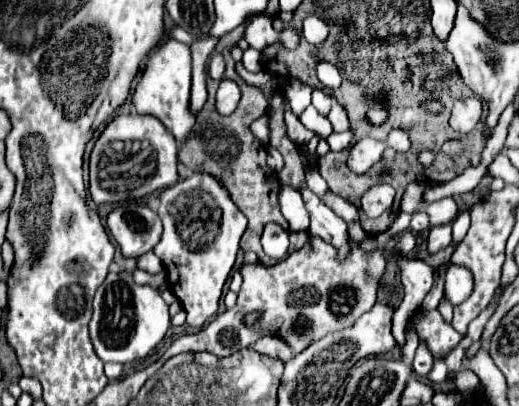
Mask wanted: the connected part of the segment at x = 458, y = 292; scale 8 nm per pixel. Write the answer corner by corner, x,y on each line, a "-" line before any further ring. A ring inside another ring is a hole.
451,266
447,270
447,280
445,280
445,296
453,306
459,302
465,302
471,296
473,290
473,278
471,272
465,266

